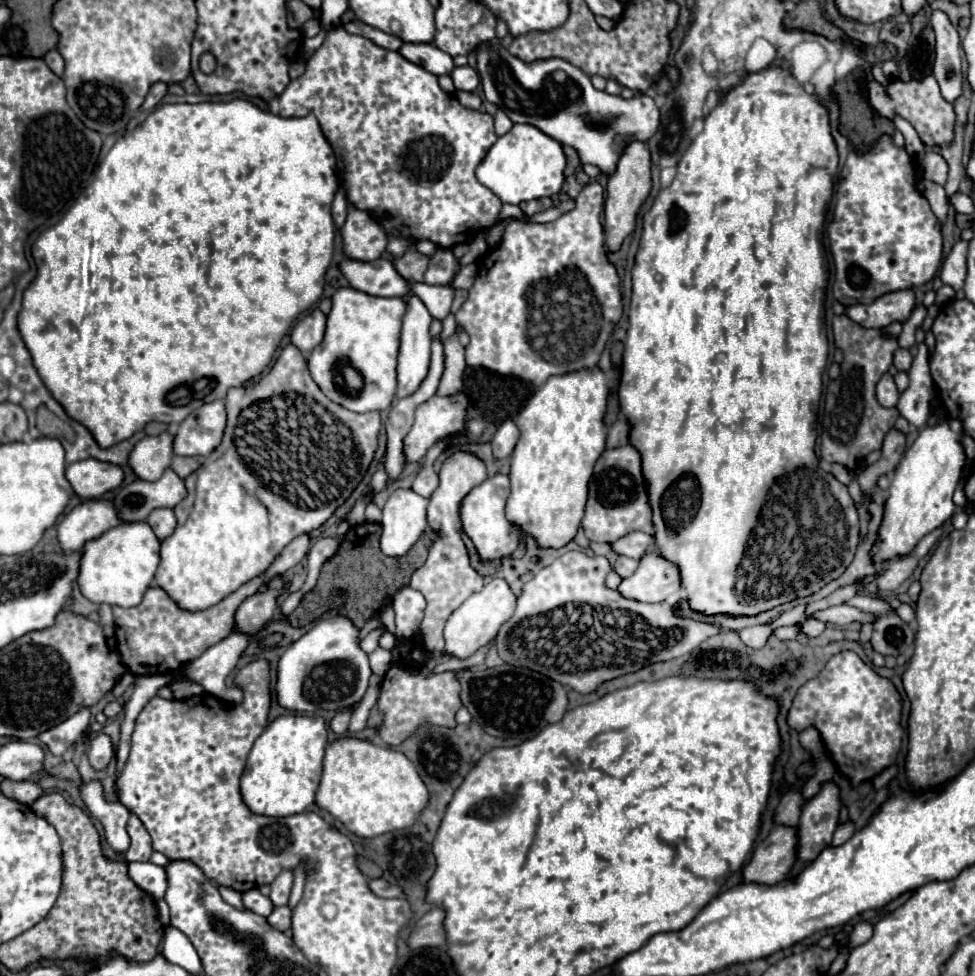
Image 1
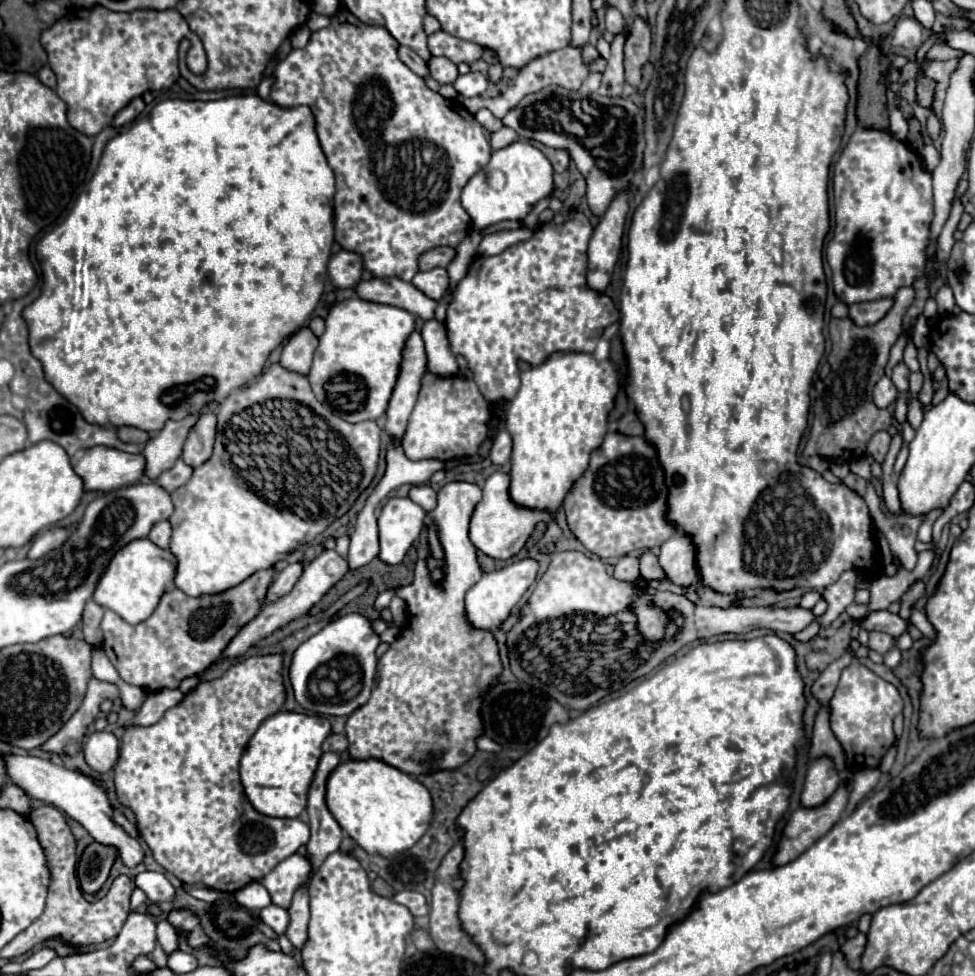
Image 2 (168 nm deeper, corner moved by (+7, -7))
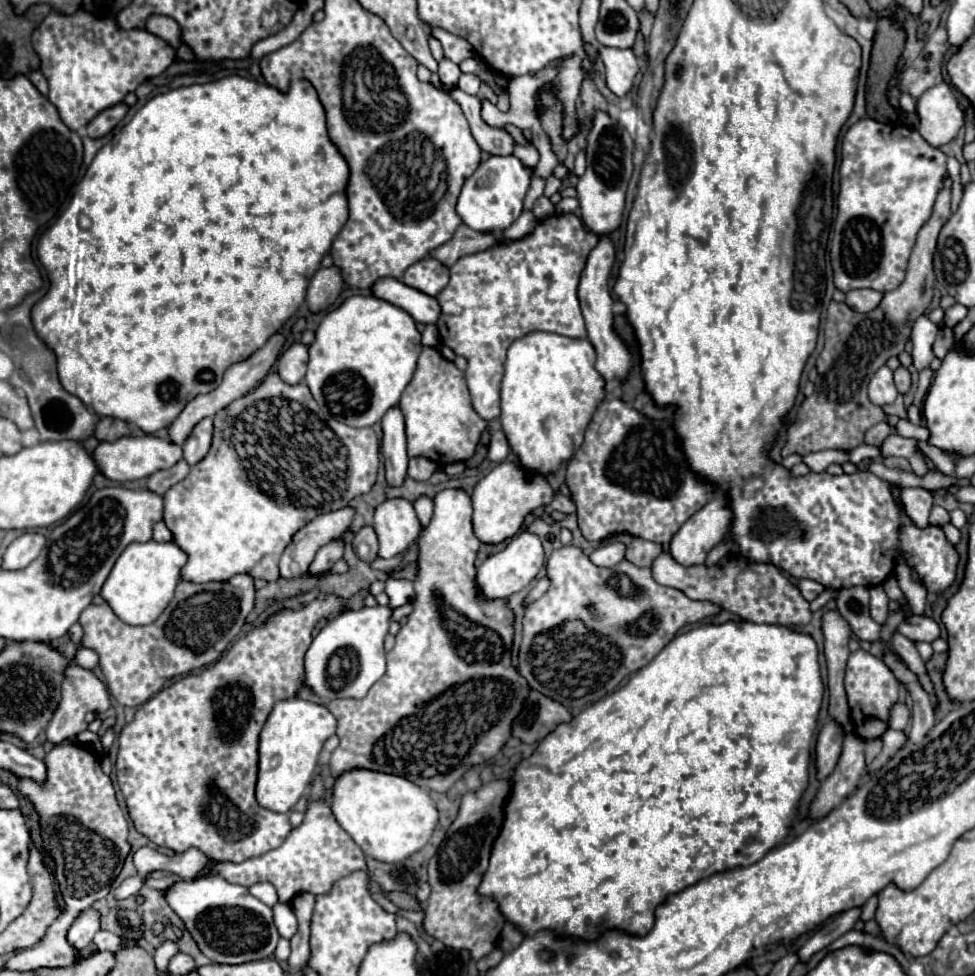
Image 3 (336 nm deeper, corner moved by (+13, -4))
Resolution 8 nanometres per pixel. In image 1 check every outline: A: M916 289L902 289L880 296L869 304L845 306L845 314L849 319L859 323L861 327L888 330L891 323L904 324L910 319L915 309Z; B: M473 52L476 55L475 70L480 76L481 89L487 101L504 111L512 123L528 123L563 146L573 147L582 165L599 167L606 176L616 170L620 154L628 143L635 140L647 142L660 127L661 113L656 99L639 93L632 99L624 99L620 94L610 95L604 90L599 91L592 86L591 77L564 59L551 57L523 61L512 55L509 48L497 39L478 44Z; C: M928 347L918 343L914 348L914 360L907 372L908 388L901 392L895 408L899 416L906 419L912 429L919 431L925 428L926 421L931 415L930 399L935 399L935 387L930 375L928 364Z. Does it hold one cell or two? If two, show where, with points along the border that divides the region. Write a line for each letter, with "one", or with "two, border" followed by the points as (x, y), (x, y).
A: one
B: one
C: one

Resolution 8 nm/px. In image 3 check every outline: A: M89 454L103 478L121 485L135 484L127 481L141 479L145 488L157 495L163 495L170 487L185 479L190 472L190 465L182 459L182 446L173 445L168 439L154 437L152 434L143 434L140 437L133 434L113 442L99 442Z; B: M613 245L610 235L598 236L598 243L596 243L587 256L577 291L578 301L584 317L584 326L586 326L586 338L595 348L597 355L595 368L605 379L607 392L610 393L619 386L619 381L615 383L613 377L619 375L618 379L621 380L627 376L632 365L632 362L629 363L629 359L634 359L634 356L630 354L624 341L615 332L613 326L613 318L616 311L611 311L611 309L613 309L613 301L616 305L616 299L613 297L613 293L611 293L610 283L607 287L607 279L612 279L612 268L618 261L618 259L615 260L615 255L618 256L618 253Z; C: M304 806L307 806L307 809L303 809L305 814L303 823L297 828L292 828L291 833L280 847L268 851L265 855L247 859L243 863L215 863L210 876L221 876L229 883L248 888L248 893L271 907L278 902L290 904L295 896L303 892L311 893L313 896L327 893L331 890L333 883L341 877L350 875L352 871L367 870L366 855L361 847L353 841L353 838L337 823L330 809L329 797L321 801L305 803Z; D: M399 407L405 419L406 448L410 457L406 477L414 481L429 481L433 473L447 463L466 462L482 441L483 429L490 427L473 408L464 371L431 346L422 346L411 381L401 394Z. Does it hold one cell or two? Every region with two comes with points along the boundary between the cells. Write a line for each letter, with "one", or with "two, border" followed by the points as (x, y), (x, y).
A: two, border (181, 459), (167, 468), (160, 468), (153, 472), (144, 481)
B: one
C: two, border (248, 888), (255, 882), (269, 882), (276, 891), (278, 901)
D: two, border (410, 457), (424, 456), (430, 458), (438, 467)

